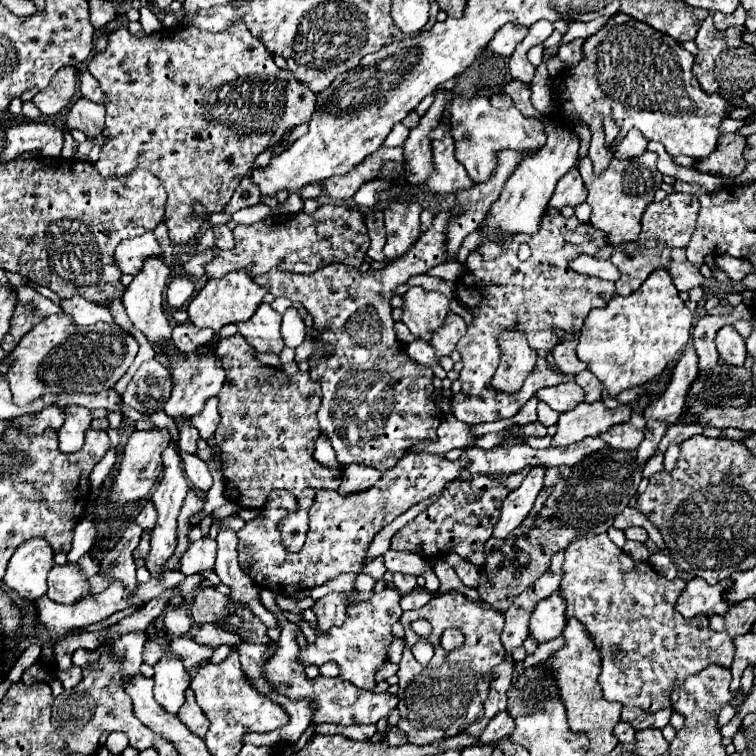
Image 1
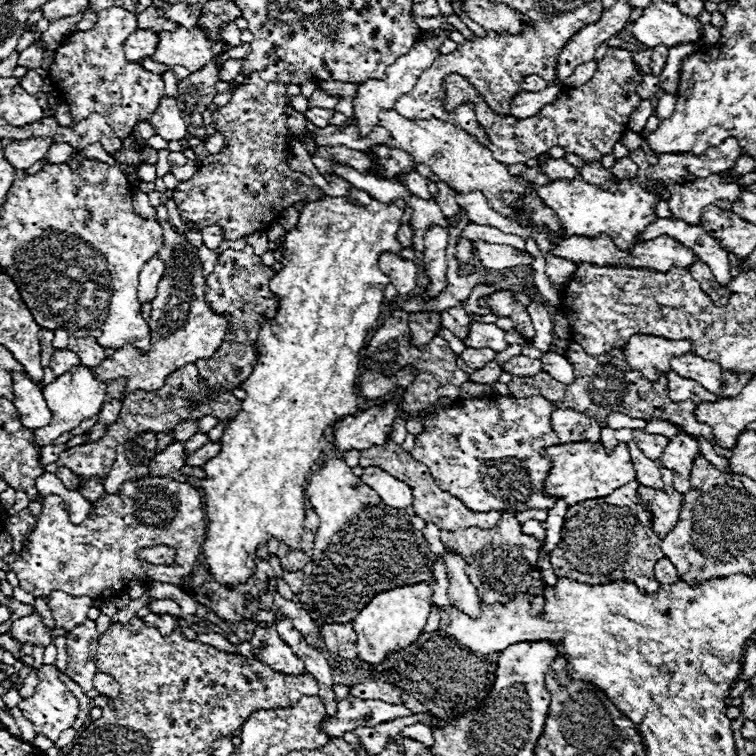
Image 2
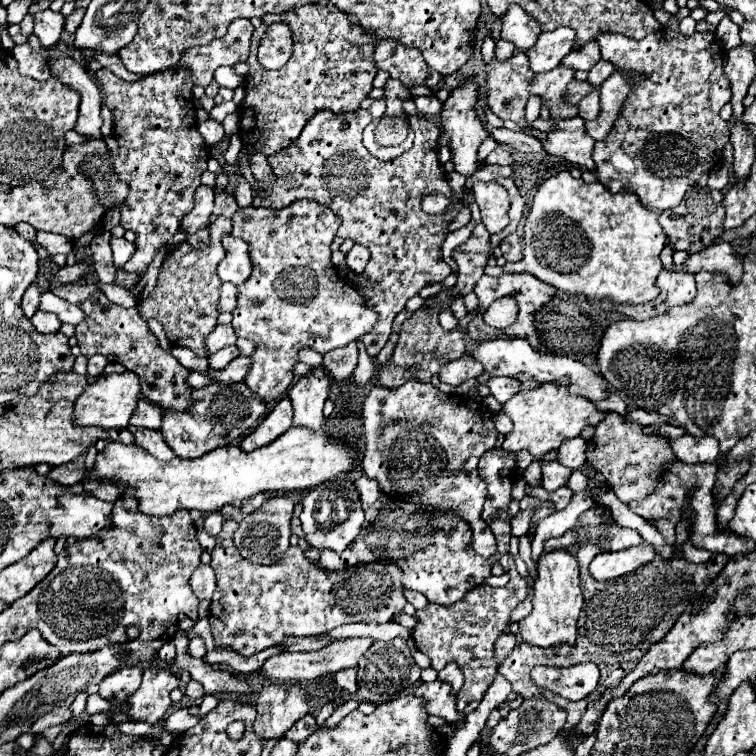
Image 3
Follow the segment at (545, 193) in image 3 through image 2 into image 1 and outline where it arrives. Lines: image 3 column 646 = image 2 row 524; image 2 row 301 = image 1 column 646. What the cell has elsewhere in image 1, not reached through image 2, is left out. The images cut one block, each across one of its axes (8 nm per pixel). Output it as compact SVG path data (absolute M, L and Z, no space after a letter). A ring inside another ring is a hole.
M660 268L628 298L616 296L604 308L590 310L578 338L576 354L606 386L608 396L616 398L626 388L642 386L658 378L674 364L690 340L692 324L692 312L680 300L670 274Z

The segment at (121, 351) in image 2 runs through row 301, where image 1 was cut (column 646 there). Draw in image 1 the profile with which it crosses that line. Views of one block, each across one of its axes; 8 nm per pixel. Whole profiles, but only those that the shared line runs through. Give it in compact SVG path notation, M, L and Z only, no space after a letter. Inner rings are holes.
M646 152L638 158L618 160L614 158L612 164L600 174L594 176L590 158L584 158L580 164L580 174L584 178L584 186L588 190L588 204L592 208L590 224L602 232L606 232L606 242L610 246L638 240L640 234L640 218L644 208L652 202L656 190L662 184L662 174L656 168L656 154Z

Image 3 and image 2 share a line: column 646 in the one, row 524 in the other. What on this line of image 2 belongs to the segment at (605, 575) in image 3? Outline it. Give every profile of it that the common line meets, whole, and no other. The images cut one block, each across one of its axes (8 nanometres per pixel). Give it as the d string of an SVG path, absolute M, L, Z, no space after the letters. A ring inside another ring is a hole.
M558 500L554 508L548 510L548 518L544 522L546 538L544 538L544 548L546 552L552 552L558 546L558 540L562 536L562 526L564 526L564 514L568 510L568 504L564 500Z

